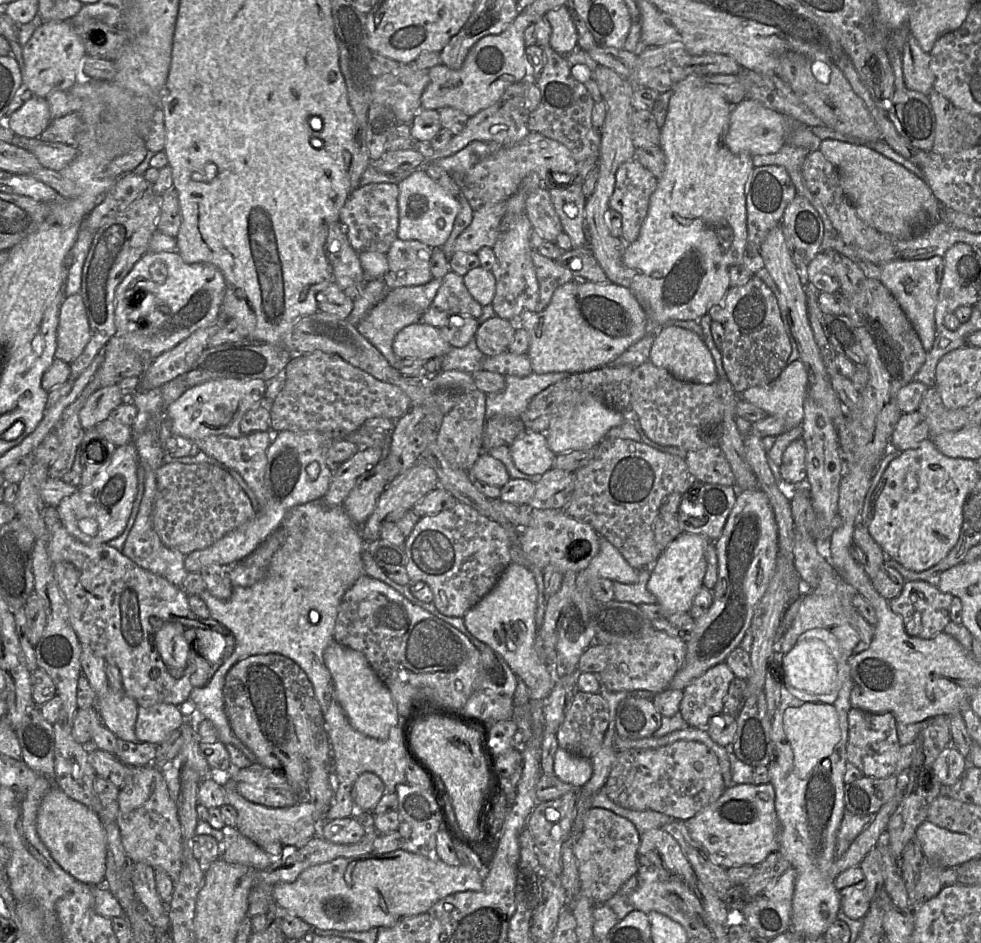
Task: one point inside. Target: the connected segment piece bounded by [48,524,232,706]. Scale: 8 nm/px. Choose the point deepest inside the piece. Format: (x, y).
(136, 620)

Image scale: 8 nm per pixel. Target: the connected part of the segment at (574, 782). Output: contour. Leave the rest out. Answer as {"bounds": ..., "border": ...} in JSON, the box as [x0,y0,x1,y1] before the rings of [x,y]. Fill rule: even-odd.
{"bounds":[553,747,593,789],"border":[[[558,747],[554,756],[553,775],[577,789],[584,786],[593,773],[591,759]]]}

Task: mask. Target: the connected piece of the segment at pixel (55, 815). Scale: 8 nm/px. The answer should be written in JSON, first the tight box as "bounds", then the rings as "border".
{"bounds":[36,785,107,886],"border":[[[53,785],[38,808],[36,830],[52,858],[68,874],[81,883],[104,886],[107,857],[106,833],[97,813]]]}

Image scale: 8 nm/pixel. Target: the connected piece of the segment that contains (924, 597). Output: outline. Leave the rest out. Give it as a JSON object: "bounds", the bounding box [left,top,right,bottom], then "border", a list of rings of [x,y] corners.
{"bounds":[889,580,953,639],"border":[[[915,580],[905,582],[900,595],[890,600],[889,606],[903,619],[905,629],[910,636],[928,639],[944,632],[944,628],[951,621],[950,606],[953,597],[952,594],[944,593],[926,581]]]}

